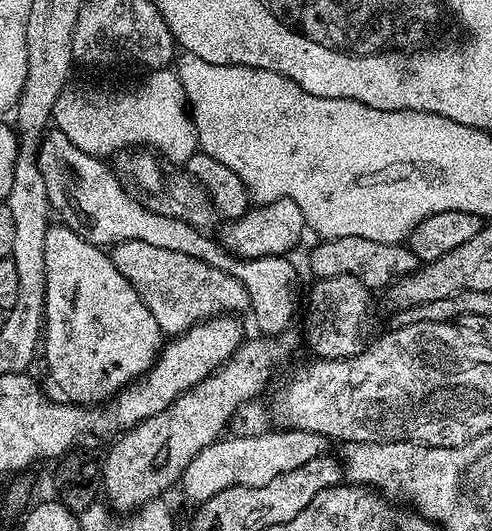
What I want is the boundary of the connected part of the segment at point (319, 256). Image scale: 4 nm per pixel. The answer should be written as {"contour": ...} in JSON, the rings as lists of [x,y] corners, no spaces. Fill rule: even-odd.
{"contour":[[[338,237],[317,242],[317,247],[308,255],[308,267],[317,280],[342,277],[356,277],[362,285],[377,289],[391,288],[397,279],[404,279],[414,273],[418,261],[412,250],[404,243],[387,243],[386,241],[370,241],[366,237]]]}

